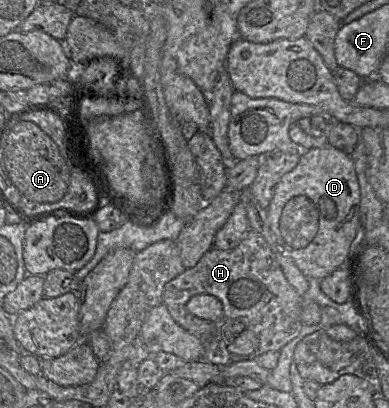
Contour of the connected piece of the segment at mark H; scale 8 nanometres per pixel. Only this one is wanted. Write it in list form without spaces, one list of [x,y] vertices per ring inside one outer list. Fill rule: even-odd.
[[[250,229],[247,234],[245,235],[244,239],[240,242],[240,244],[232,249],[232,250],[219,250],[219,249],[216,249],[216,248],[211,248],[210,250],[208,250],[200,259],[199,261],[196,263],[196,265],[192,268],[189,268],[189,269],[186,269],[183,273],[179,274],[178,276],[176,276],[174,279],[172,279],[171,281],[167,282],[165,287],[164,287],[164,291],[163,291],[163,304],[166,306],[170,316],[173,318],[173,320],[179,325],[181,326],[182,328],[184,328],[186,331],[188,331],[189,333],[195,335],[196,337],[200,338],[205,344],[204,344],[204,353],[203,353],[203,356],[202,356],[202,360],[206,361],[206,362],[209,362],[211,364],[214,364],[214,365],[217,365],[217,366],[225,366],[225,365],[230,365],[230,364],[233,364],[233,363],[236,363],[236,362],[241,362],[241,361],[250,361],[250,360],[254,360],[256,357],[260,356],[261,354],[263,353],[266,353],[266,352],[269,352],[269,351],[280,351],[282,349],[282,347],[284,347],[287,343],[289,343],[292,339],[294,339],[296,336],[298,336],[299,332],[300,332],[300,329],[302,327],[302,321],[301,321],[301,300],[302,300],[302,297],[296,292],[296,290],[289,284],[289,282],[287,281],[287,279],[285,278],[282,270],[281,270],[281,267],[279,266],[279,264],[277,263],[276,259],[275,259],[275,256],[271,250],[271,247],[270,245],[265,241],[265,239],[260,235],[258,234],[257,232],[255,232],[254,230]],[[200,294],[208,294],[208,295],[211,295],[215,298],[217,298],[221,304],[222,304],[222,318],[220,319],[220,321],[215,321],[215,322],[212,322],[212,321],[209,321],[209,320],[204,320],[204,319],[201,319],[201,318],[198,318],[192,314],[190,314],[187,309],[186,309],[186,304],[187,302],[189,301],[189,299],[193,296],[196,296],[196,295],[200,295]],[[238,331],[249,331],[251,333],[253,333],[253,335],[257,338],[258,340],[258,347],[255,349],[254,352],[252,352],[251,354],[249,355],[236,355],[236,354],[232,354],[230,353],[229,351],[227,351],[227,346],[231,343],[230,341],[232,340],[232,338],[234,338],[235,335],[233,335],[234,333],[238,332]]]

